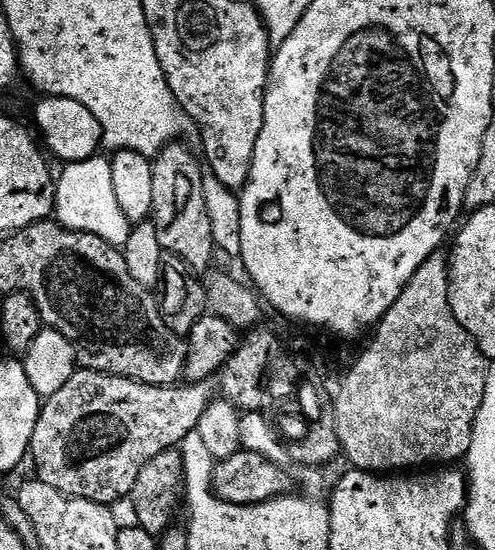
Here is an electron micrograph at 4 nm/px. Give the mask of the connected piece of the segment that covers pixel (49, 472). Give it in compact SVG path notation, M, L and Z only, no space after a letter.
M77 368L75 375L66 383L66 387L62 387L62 391L58 391L52 397L47 398L40 406L38 423L34 427L30 450L30 465L32 461L33 467L36 468L35 480L46 483L46 487L54 487L54 491L65 493L67 497L81 497L99 505L115 506L115 501L120 501L123 497L124 500L131 498L134 483L138 483L138 475L142 475L142 467L146 467L146 463L150 463L150 459L154 459L154 455L158 455L167 449L179 447L186 439L186 435L196 432L202 415L206 415L206 411L212 406L212 402L217 400L217 397L218 385L215 380L180 383L175 387L170 385L143 385L137 381L131 381L129 377L115 377L109 373L99 373L93 369Z

